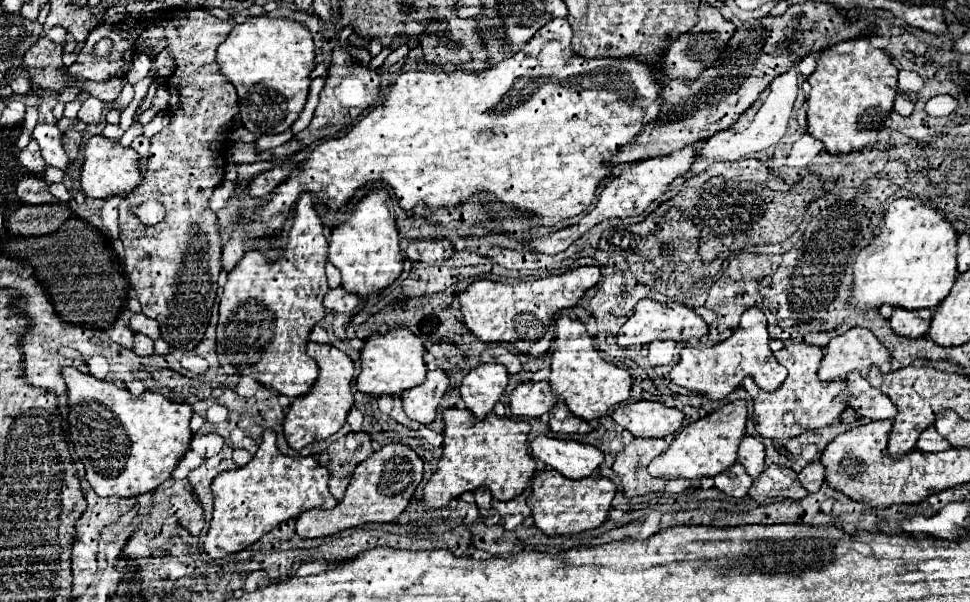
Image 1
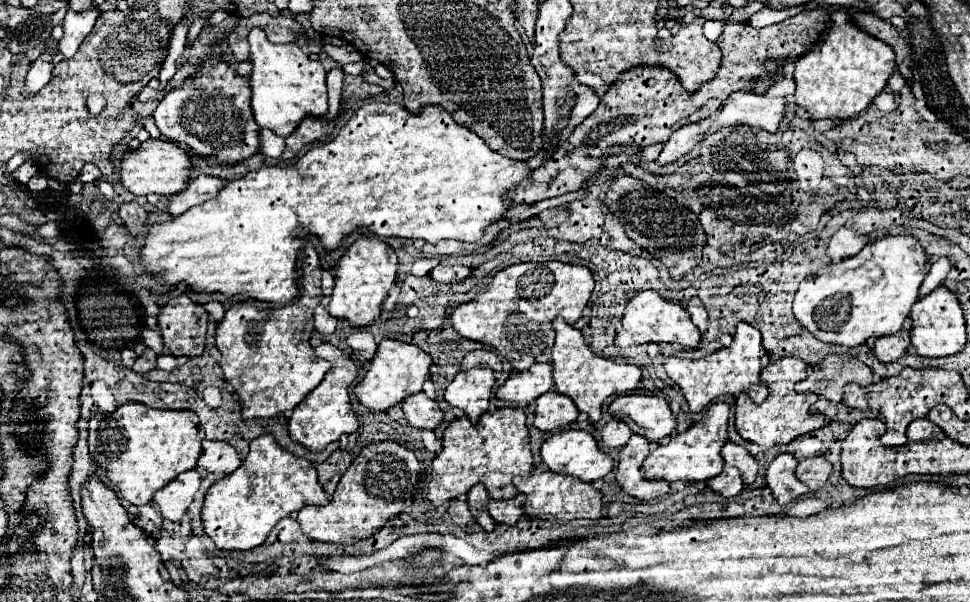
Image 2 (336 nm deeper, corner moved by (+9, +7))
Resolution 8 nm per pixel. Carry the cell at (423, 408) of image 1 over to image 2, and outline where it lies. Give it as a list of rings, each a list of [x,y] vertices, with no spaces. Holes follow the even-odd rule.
[[[424,393],[410,395],[402,401],[402,411],[406,421],[416,429],[430,429],[434,431],[442,423],[442,409],[436,401],[428,399]]]

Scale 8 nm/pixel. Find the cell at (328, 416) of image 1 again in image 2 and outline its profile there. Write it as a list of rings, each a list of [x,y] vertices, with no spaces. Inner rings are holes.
[[[322,343],[320,347],[316,347],[316,355],[330,361],[332,367],[326,373],[326,377],[322,379],[322,383],[314,391],[310,391],[306,395],[306,399],[294,409],[288,429],[290,429],[290,437],[294,441],[298,441],[300,445],[304,445],[306,449],[324,451],[324,447],[328,443],[334,443],[342,435],[350,435],[358,429],[358,417],[354,415],[350,397],[348,397],[348,387],[356,381],[358,369],[356,369],[354,361],[342,349],[338,349],[330,343]]]

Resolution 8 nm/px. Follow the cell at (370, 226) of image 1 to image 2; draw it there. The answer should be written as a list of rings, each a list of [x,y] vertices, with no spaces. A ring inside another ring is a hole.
[[[360,237],[340,259],[334,275],[334,293],[328,305],[328,311],[336,319],[348,321],[352,327],[368,327],[372,325],[382,311],[382,303],[388,297],[392,283],[396,281],[398,257],[390,245],[376,237]]]

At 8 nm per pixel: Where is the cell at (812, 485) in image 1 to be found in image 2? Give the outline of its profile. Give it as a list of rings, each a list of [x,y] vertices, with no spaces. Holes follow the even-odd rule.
[[[808,457],[804,461],[800,461],[798,469],[796,469],[796,477],[808,485],[812,491],[818,491],[824,487],[824,483],[828,481],[832,473],[832,463],[826,461],[824,457]]]

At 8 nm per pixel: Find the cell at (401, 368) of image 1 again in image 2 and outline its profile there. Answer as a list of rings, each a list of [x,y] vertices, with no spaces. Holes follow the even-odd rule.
[[[382,339],[378,345],[378,353],[370,363],[370,371],[366,377],[354,387],[354,393],[358,401],[370,409],[370,411],[388,411],[390,407],[398,405],[408,395],[420,393],[424,381],[428,379],[428,369],[432,365],[432,359],[416,345],[394,341],[394,339]]]

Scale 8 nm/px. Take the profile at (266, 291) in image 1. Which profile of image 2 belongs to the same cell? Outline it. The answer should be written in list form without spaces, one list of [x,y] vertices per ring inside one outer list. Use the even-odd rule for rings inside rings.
[[[306,243],[306,249],[302,253],[302,289],[300,297],[292,301],[292,305],[286,305],[284,309],[270,309],[266,303],[234,303],[222,323],[216,327],[216,347],[220,349],[220,365],[224,369],[224,379],[234,387],[234,393],[240,399],[242,405],[242,419],[254,419],[254,417],[276,417],[284,411],[294,409],[318,383],[324,379],[330,363],[316,357],[314,349],[310,345],[310,337],[314,331],[314,309],[322,299],[320,289],[320,277],[322,267],[316,249]]]

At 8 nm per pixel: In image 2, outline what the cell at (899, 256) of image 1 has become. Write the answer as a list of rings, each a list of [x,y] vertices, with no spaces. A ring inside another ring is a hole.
[[[914,237],[876,239],[872,245],[866,245],[858,255],[842,259],[838,263],[828,263],[816,275],[806,277],[794,295],[794,317],[818,341],[832,345],[858,347],[864,345],[868,339],[894,335],[902,329],[902,323],[908,317],[910,307],[918,301],[918,289],[928,271],[926,261],[928,257]]]

